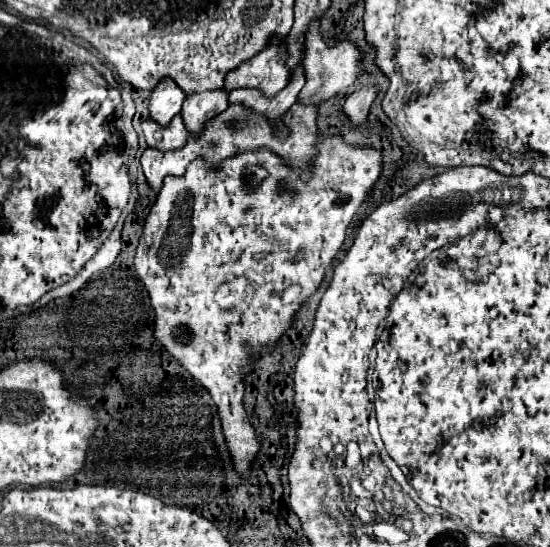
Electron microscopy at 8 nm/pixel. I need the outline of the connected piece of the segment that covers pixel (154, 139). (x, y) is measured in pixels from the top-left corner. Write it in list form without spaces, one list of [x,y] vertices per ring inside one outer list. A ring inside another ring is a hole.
[[[180,114],[174,116],[174,120],[168,126],[160,126],[154,120],[146,120],[142,122],[142,130],[146,136],[146,144],[150,148],[166,152],[166,150],[178,150],[186,146],[188,134],[186,134],[186,126],[182,124]]]

